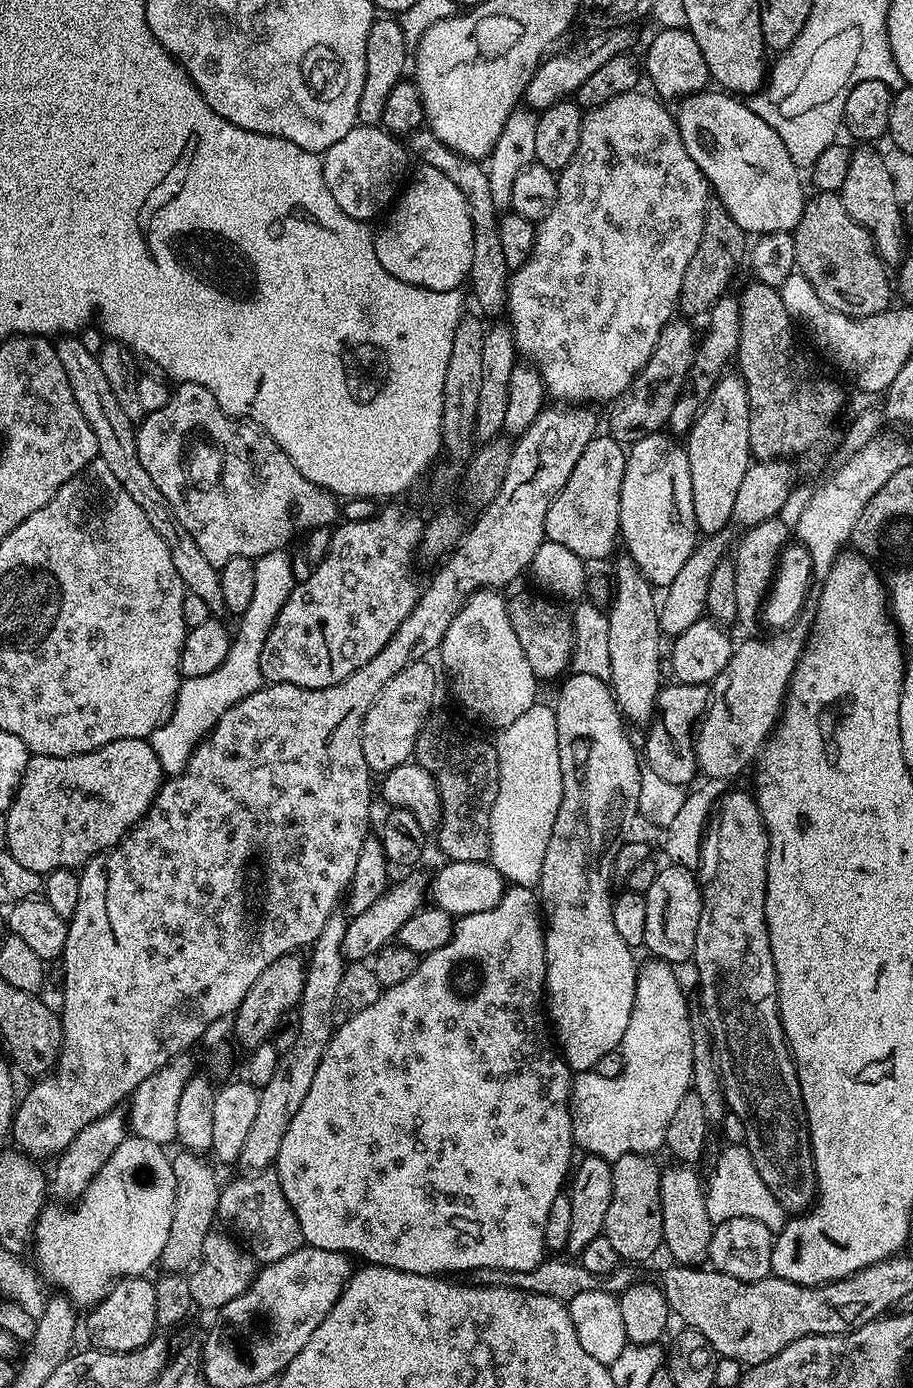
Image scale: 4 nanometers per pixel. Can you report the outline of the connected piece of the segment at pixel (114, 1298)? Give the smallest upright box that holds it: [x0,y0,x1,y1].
[88,1276,158,1352]

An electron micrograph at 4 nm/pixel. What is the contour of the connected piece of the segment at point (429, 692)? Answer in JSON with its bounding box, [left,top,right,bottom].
[360,659,437,773]

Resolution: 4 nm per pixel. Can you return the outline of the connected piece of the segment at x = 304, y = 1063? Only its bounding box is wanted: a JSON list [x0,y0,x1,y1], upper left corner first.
[239,911,349,1170]

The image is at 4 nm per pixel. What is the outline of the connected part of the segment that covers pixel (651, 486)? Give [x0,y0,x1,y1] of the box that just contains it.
[620,431,698,590]

